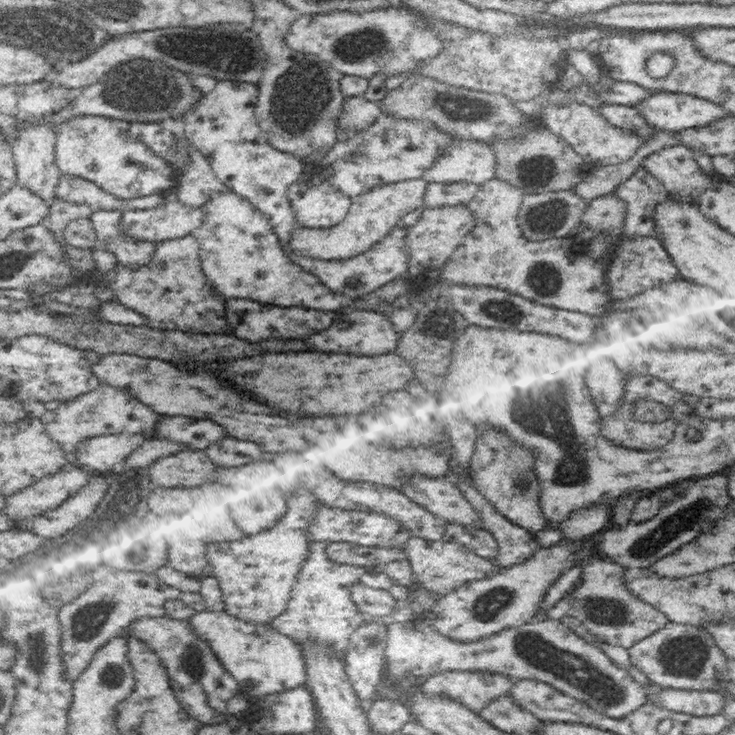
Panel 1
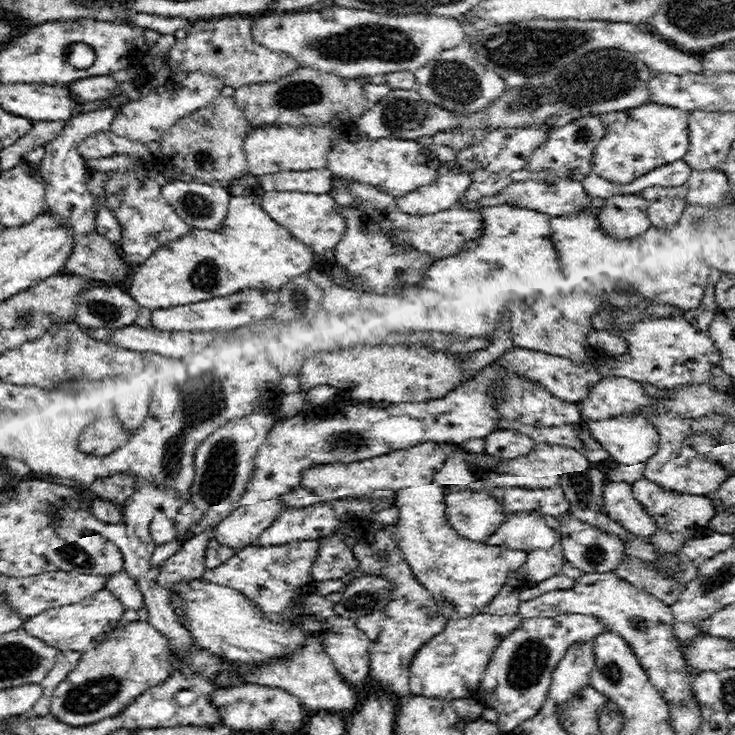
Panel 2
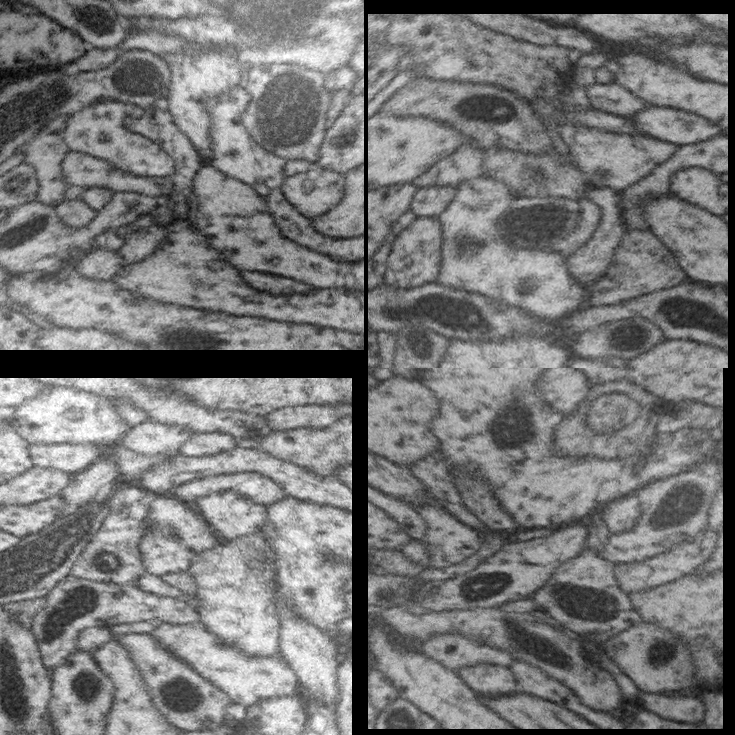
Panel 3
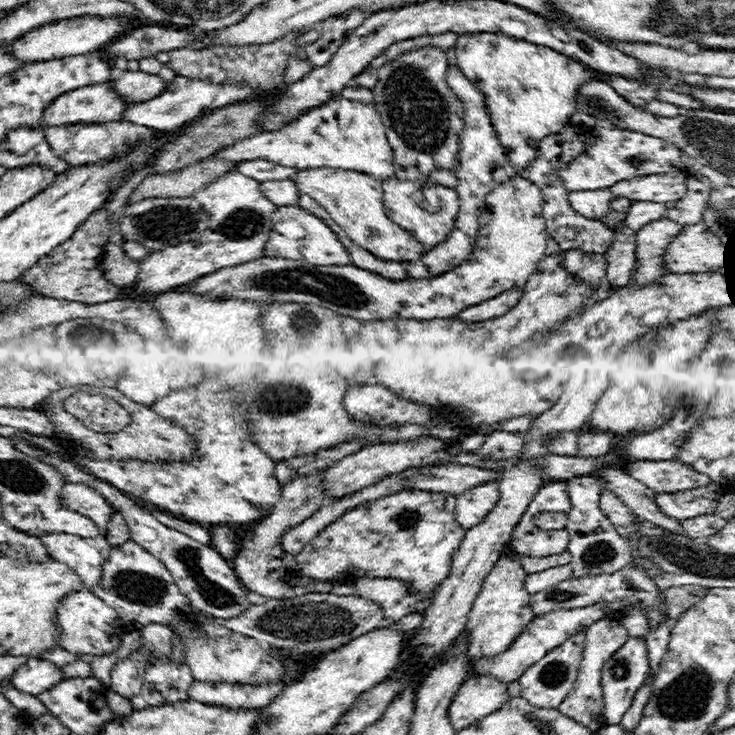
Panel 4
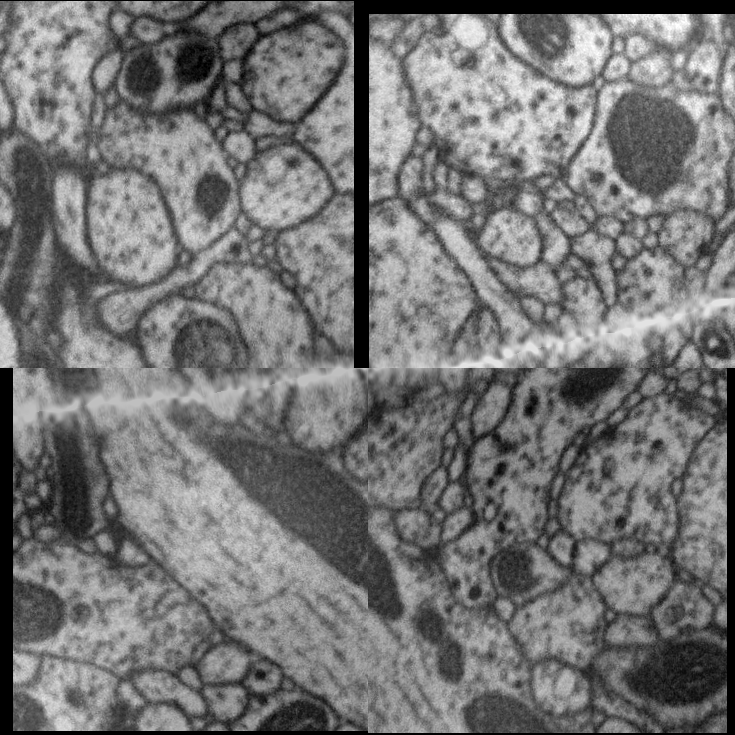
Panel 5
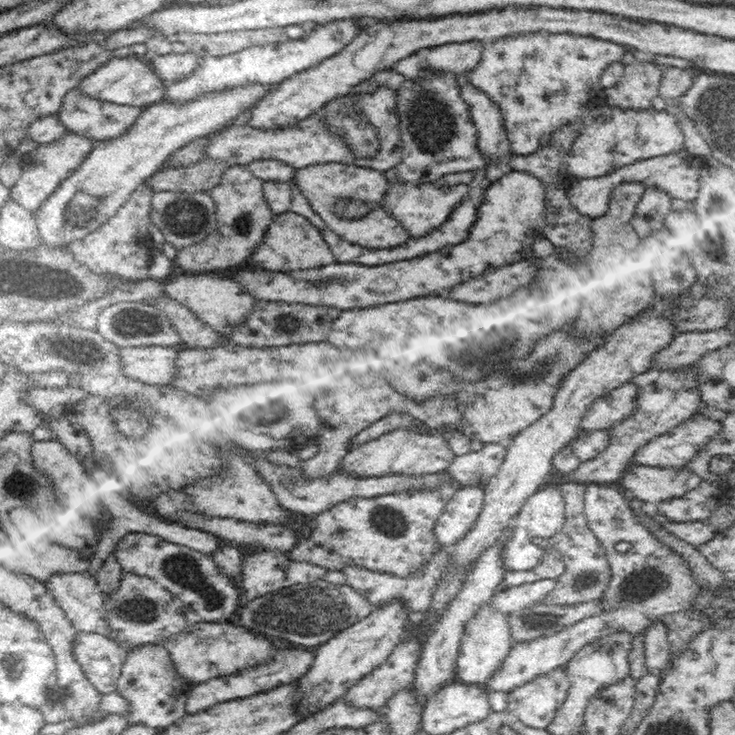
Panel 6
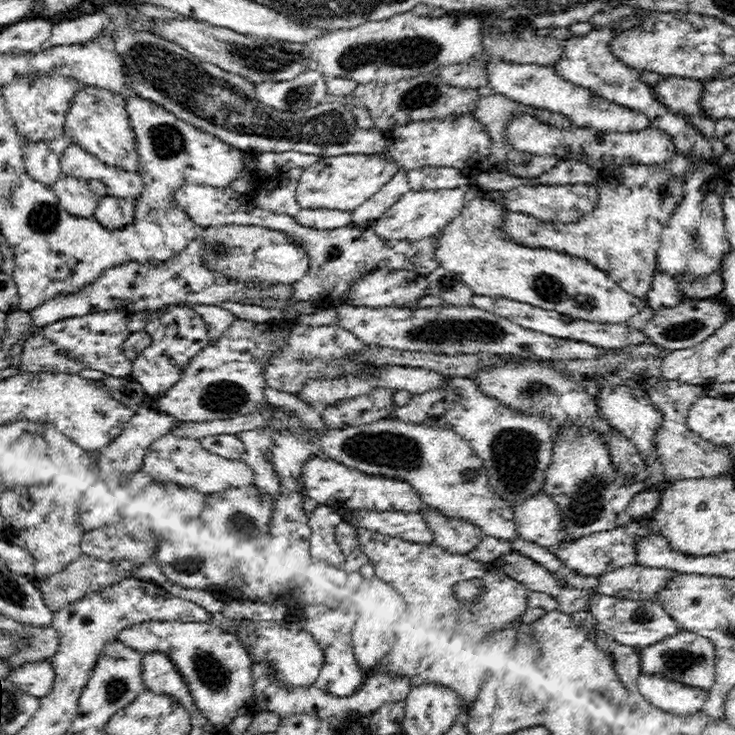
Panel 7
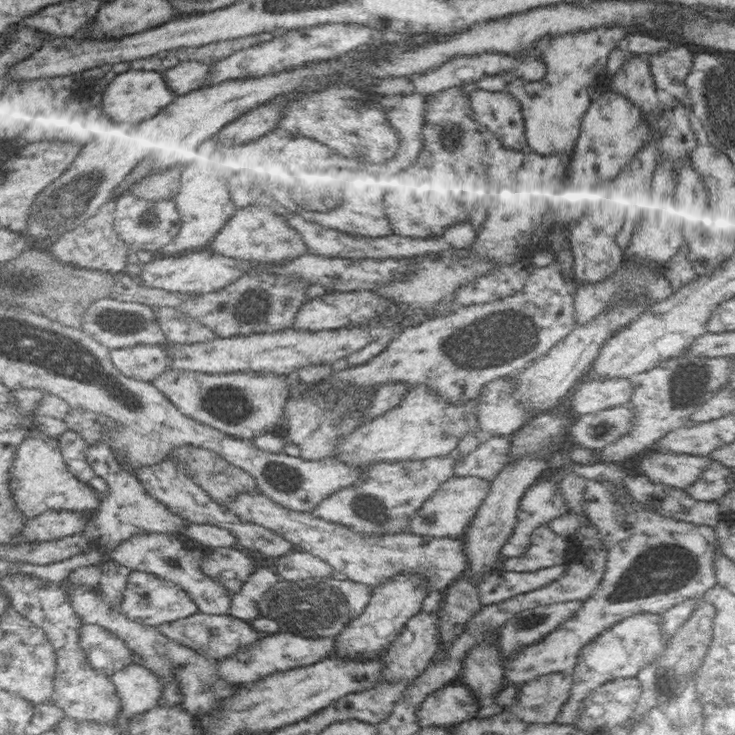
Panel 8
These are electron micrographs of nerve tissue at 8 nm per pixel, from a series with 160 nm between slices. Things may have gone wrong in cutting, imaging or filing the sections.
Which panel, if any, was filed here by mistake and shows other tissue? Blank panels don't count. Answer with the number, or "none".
5

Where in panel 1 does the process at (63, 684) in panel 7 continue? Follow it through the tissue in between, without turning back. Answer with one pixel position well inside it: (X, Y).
(115, 599)

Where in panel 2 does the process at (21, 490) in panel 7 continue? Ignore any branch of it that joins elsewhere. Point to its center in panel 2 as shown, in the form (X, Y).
(677, 519)

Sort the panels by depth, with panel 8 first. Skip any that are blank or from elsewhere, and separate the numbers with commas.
8, 6, 4, 3, 1, 2, 7

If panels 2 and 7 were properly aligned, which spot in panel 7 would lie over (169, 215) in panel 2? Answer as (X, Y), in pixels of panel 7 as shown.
(585, 224)

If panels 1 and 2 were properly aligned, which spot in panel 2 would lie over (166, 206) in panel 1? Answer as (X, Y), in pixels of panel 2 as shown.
(581, 192)

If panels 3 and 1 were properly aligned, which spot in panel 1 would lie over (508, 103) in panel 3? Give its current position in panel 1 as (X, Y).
(504, 105)

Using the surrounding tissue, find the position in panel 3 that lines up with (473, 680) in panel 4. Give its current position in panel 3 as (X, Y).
(279, 693)

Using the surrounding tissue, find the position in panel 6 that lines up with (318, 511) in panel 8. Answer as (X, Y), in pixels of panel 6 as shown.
(330, 513)

